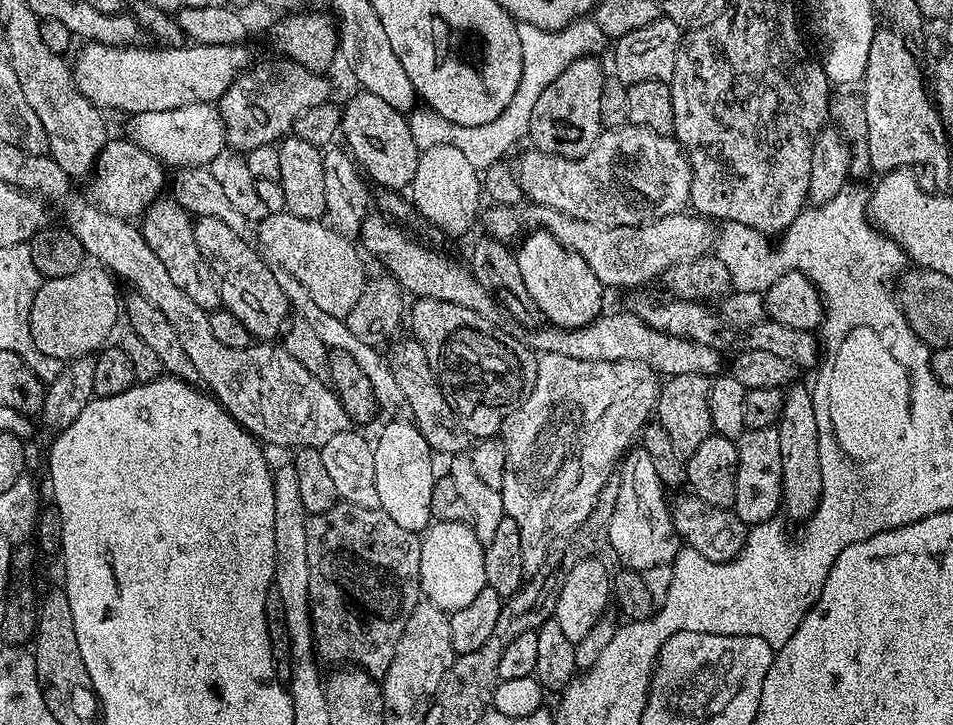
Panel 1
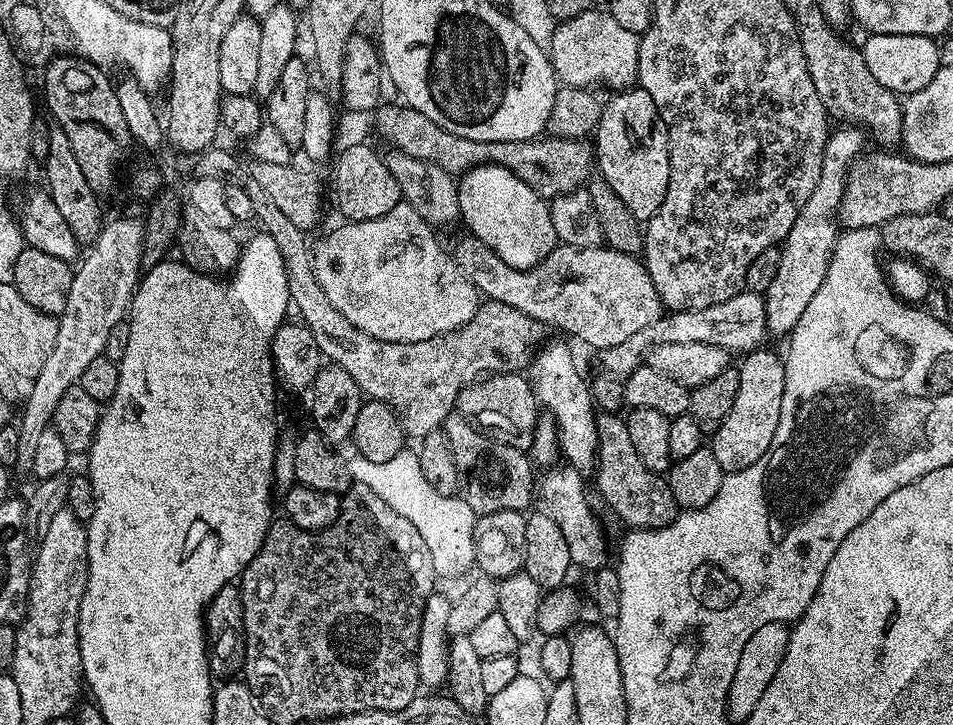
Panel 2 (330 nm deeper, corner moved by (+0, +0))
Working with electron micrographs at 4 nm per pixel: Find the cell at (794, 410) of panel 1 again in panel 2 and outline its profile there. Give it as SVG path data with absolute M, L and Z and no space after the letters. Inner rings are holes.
M855 126L843 127L837 132L835 129L828 137L818 186L814 186L814 194L806 198L806 206L802 206L798 218L794 218L790 234L779 245L778 270L768 289L762 293L766 306L766 326L773 337L776 335L784 338L791 334L794 326L798 326L798 318L802 318L806 306L810 306L814 294L818 294L822 278L826 278L826 270L830 266L830 258L836 245L838 209L844 197L847 174L865 151L865 133Z

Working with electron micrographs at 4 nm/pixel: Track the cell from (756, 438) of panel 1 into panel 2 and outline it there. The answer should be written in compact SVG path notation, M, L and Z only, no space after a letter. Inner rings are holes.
M761 346L755 352L747 353L744 360L738 364L738 395L734 398L734 406L730 406L730 414L722 418L710 436L710 447L714 458L718 458L718 466L727 474L746 470L754 466L770 450L770 442L774 442L774 430L778 430L778 418L782 414L782 394L786 390L786 374L784 360L776 352L767 352L767 347Z

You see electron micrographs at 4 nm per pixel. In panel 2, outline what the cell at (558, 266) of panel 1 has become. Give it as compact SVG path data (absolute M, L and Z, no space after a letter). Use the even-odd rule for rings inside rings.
M483 164L463 173L456 189L460 220L468 227L465 229L486 242L506 266L514 266L514 270L530 270L555 250L558 241L549 201L530 190L530 186L526 186L522 178L510 174L510 170Z

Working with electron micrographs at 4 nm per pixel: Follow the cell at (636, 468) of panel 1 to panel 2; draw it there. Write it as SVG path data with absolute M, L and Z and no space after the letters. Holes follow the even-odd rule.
M546 344L531 357L527 365L532 392L542 407L549 408L553 412L549 413L558 425L563 451L565 453L576 452L577 458L580 459L579 467L584 470L591 469L596 454L596 418L598 415L592 393L586 380L580 377L580 368L576 365L571 350L564 344Z

